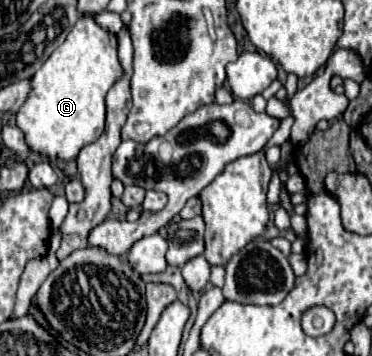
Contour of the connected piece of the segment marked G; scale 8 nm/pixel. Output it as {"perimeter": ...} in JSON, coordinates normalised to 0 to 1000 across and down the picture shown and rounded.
{"perimeter":[[[220,45],[204,62],[204,73],[177,101],[177,112],[140,146],[140,157],[113,180],[113,191],[86,213],[86,258],[43,320],[43,348],[65,371],[81,421],[129,444],[204,449],[210,427],[226,410],[269,388],[269,376],[280,371],[280,331],[285,331],[285,292],[280,292],[285,258],[328,213],[312,140],[317,140],[312,101],[269,79],[247,45]]]}

